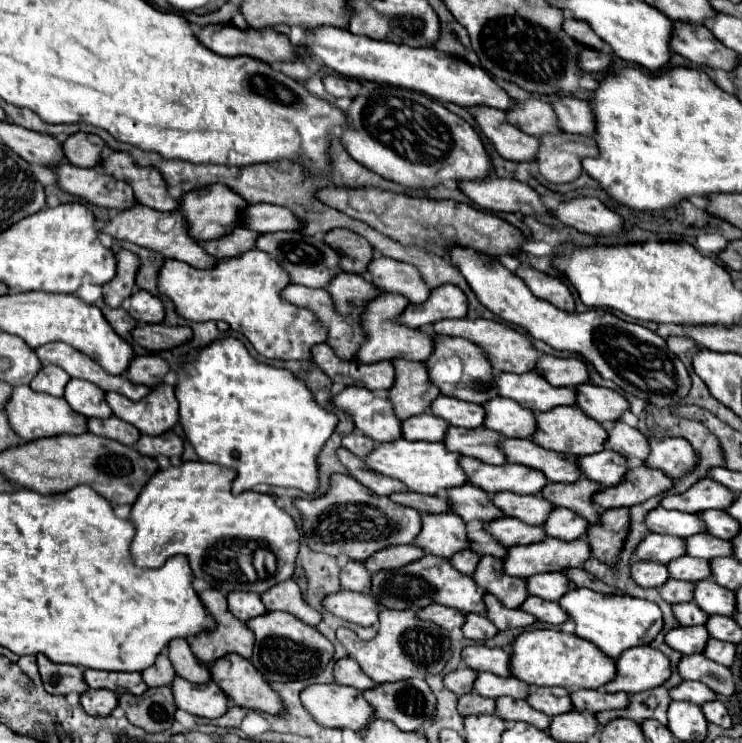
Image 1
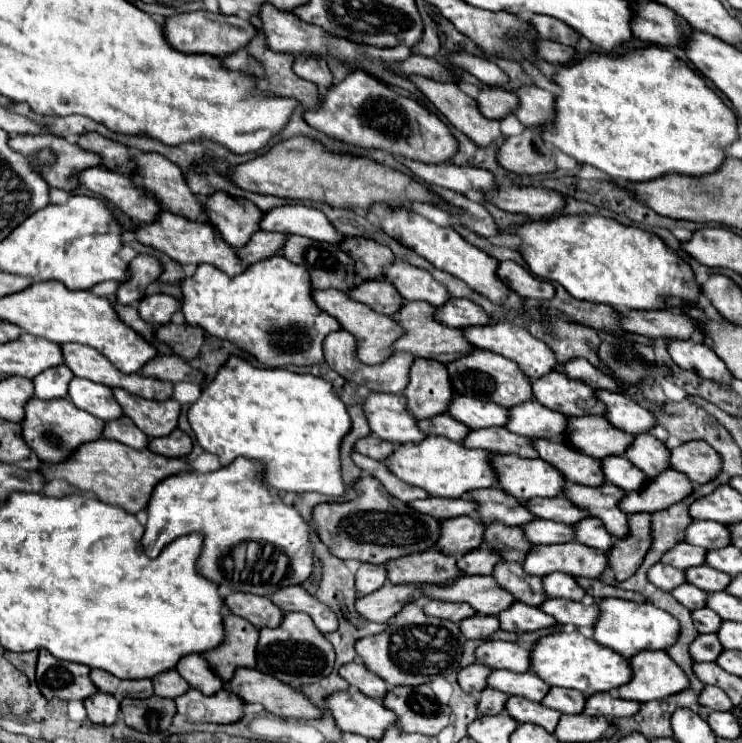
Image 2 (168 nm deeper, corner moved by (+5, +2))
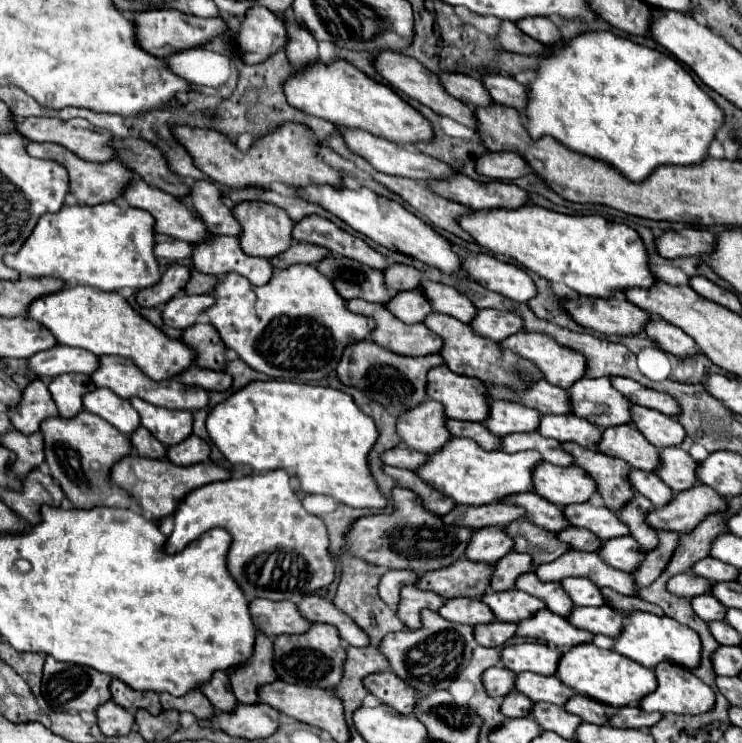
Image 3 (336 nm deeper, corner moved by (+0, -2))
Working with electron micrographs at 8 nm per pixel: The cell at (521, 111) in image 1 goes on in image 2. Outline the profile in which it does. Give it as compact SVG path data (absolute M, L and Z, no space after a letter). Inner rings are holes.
M485 87L479 91L475 101L479 111L487 119L497 119L497 121L507 115L513 115L513 109L517 107L517 97L503 87Z

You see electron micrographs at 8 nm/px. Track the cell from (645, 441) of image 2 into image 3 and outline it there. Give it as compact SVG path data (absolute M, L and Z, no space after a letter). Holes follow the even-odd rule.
M664 447L660 449L660 463L654 469L654 473L664 479L664 483L674 491L684 491L692 487L698 479L694 475L696 461L682 451L680 447Z

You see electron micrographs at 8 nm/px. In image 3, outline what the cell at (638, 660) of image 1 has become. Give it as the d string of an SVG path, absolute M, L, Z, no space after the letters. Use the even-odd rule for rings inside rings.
M658 663L654 667L654 675L658 679L658 687L640 699L640 709L690 715L712 709L714 691L686 667L676 667L674 663Z

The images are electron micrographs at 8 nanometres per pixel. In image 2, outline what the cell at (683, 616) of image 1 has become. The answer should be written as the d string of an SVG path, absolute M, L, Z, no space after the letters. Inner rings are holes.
M709 607L693 611L693 621L695 621L695 627L699 633L717 633L723 623L719 619L719 615L715 615L715 611L711 611Z

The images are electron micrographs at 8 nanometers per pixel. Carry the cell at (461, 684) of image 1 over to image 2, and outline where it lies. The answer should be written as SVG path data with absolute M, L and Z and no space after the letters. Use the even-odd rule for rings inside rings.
M473 663L459 671L459 685L465 693L479 693L487 687L487 675L491 673L491 667L483 663Z

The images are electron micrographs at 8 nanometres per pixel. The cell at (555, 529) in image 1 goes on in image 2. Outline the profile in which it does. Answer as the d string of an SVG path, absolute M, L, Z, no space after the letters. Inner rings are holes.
M589 517L589 519L579 521L573 527L575 527L575 535L577 535L579 543L583 543L587 547L593 547L597 551L603 551L603 553L607 553L611 549L613 537L607 533L607 529L605 529L601 519Z

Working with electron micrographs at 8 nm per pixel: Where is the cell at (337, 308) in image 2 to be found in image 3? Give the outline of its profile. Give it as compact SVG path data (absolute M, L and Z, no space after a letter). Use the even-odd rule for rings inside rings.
M350 299L348 309L358 315L372 317L376 321L376 327L370 331L370 339L378 343L380 347L386 347L388 351L394 351L396 355L430 355L438 353L442 347L442 339L432 333L422 323L406 325L400 319L396 319L392 313L386 311L380 303L368 303L364 299Z

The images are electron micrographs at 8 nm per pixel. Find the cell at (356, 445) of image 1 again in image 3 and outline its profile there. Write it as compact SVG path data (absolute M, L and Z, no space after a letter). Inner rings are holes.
M398 445L394 449L388 449L382 453L382 463L386 465L392 465L392 467L402 467L402 469L410 469L410 471L416 471L420 467L420 463L426 461L426 455L424 453L418 453L418 451L412 451L404 445Z

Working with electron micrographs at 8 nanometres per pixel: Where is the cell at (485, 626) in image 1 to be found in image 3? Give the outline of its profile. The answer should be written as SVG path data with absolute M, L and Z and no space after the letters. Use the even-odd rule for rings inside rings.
M492 621L486 625L474 627L474 639L484 647L500 647L510 637L514 637L516 623L504 623L504 621Z

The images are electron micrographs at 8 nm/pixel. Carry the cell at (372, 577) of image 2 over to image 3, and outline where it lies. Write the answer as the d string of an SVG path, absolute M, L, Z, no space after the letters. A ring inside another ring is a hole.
M386 571L378 583L378 595L388 607L396 607L400 597L400 587L412 585L416 583L416 579L418 573L414 571Z

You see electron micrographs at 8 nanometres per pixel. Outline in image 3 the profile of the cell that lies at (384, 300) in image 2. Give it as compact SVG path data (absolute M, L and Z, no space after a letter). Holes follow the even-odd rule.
M420 289L396 293L384 307L404 323L422 323L424 315L432 313Z

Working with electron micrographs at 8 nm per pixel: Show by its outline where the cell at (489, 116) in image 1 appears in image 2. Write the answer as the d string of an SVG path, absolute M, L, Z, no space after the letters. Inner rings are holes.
M411 75L409 77L411 83L415 83L415 87L439 109L441 115L447 117L447 121L459 129L461 133L465 133L469 139L473 139L477 145L491 145L495 143L499 137L503 137L501 129L499 129L499 121L491 121L487 117L483 117L475 105L475 101L465 95L457 83L443 83L443 81L435 81L435 79L423 79L423 75Z

